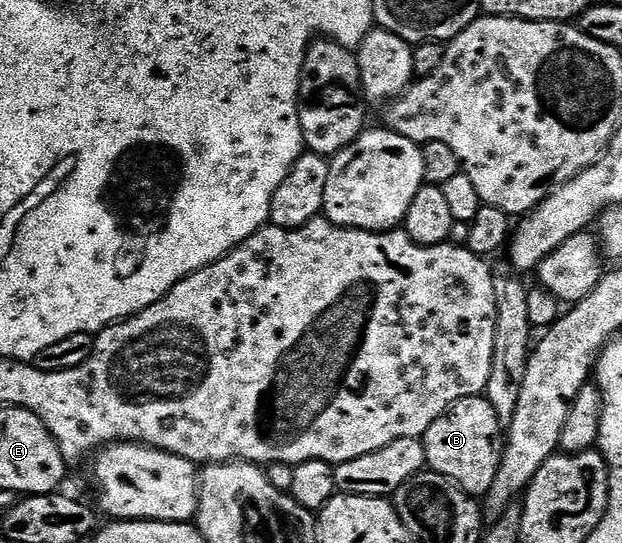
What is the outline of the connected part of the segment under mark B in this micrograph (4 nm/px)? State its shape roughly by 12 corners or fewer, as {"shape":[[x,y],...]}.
{"shape":[[485,396],[458,401],[421,438],[433,472],[465,493],[496,479],[504,433]]}

